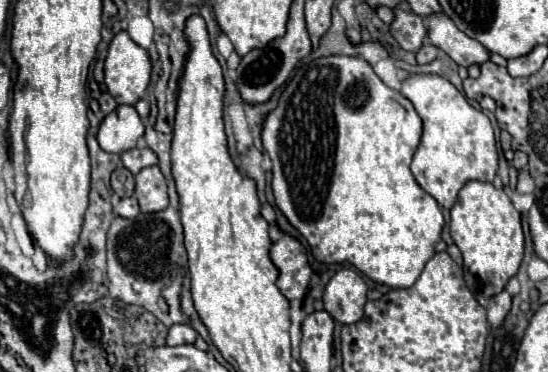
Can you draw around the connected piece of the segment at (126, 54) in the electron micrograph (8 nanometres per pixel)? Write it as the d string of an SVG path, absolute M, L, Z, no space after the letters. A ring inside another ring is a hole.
M119 32L105 58L105 84L117 104L137 104L151 80L151 60L127 32Z

